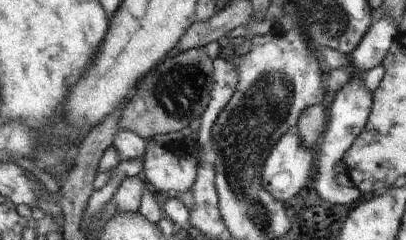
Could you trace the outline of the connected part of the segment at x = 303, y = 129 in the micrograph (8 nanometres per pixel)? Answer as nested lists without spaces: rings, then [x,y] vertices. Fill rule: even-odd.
[[[323,104],[308,107],[299,115],[297,134],[307,149],[315,149],[327,131],[327,114]]]

